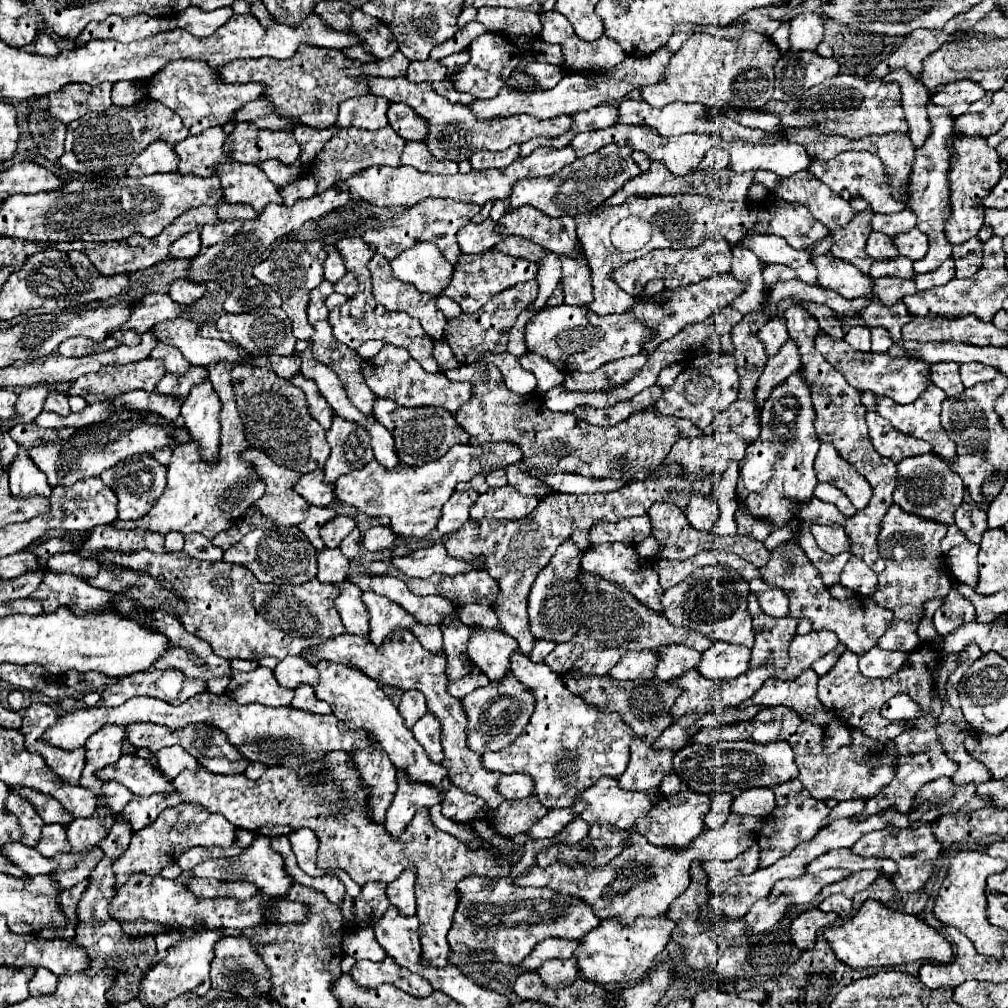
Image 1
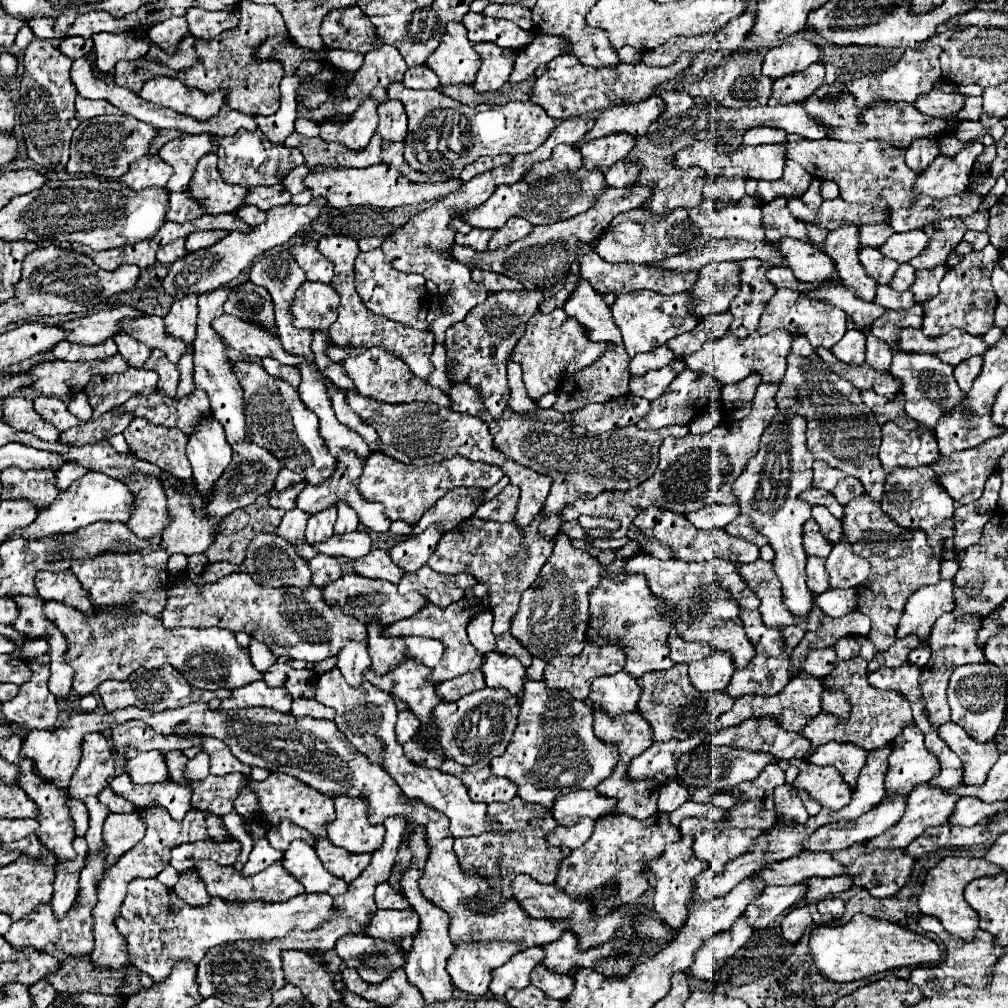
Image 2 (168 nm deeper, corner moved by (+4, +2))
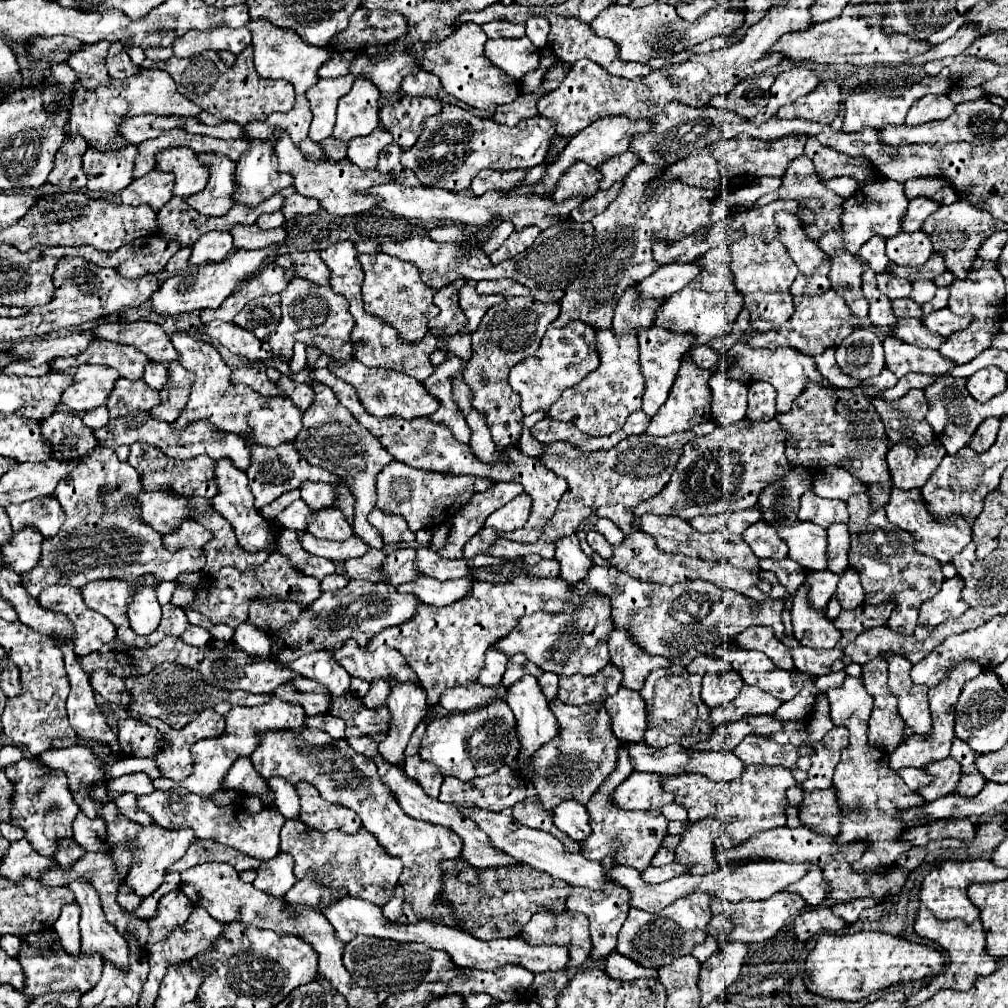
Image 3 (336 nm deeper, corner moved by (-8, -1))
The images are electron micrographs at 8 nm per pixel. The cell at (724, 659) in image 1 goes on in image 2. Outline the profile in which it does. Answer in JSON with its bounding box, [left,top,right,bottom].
[689,650,735,692]

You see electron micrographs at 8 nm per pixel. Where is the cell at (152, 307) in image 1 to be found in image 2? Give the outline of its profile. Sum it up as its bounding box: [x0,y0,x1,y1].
[61,304,145,344]

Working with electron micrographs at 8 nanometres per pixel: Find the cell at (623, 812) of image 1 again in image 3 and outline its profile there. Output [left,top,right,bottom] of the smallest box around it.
[553,801,589,841]

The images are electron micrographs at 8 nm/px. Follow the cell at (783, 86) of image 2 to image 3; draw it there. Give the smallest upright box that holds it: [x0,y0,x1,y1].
[777,81,841,125]

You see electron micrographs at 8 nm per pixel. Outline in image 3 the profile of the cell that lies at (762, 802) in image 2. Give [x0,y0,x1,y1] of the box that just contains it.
[663,767,797,849]

